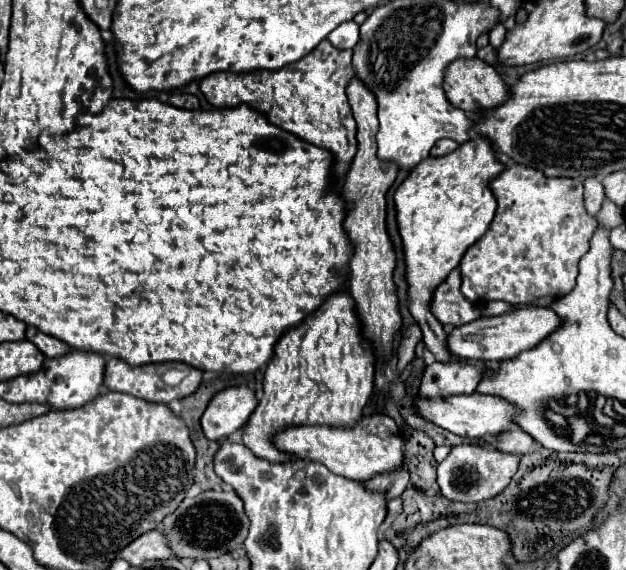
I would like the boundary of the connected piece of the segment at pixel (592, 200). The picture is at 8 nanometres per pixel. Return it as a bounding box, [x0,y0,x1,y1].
[584,178,604,218]

